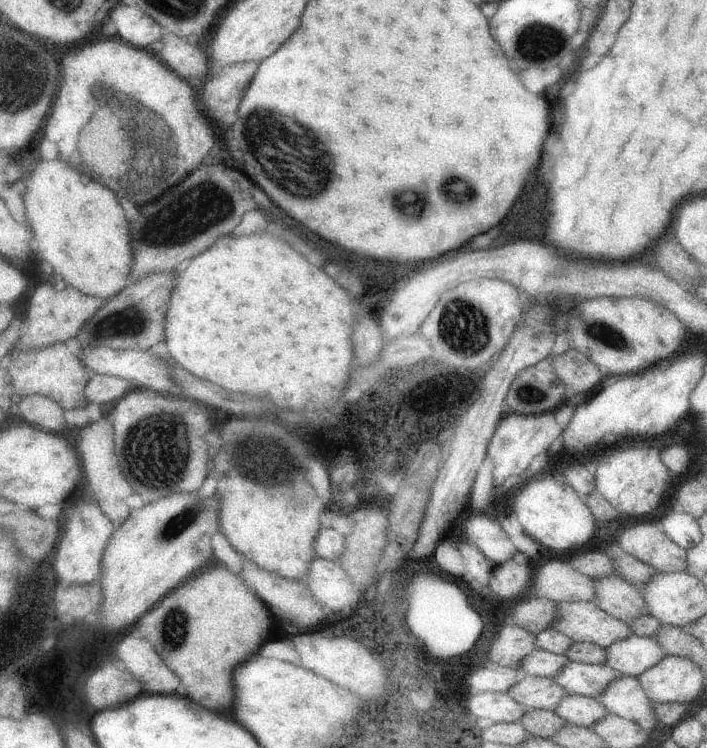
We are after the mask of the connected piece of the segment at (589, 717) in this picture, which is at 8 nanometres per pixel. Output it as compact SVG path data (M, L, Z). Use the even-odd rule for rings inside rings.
M567 696L553 712L567 724L579 728L591 728L609 714L609 710L599 700L585 696Z

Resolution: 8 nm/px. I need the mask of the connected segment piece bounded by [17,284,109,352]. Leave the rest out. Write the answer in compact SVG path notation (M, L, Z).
M41 284L39 288L35 288L33 296L29 296L29 298L31 298L29 326L27 326L27 332L23 334L21 342L17 344L17 348L21 352L33 352L33 350L49 348L55 344L71 344L75 340L75 336L79 336L83 332L83 328L89 324L89 320L93 320L93 316L109 302L103 298L87 296L71 286L63 292L57 292L53 288L53 284Z

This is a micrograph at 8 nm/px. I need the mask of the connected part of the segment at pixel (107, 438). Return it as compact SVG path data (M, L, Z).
M103 418L101 422L97 422L89 428L83 428L83 432L79 436L81 436L81 442L77 446L79 446L79 452L83 454L83 466L87 470L89 496L99 502L101 510L117 526L121 526L123 522L127 522L131 518L131 506L127 500L137 490L133 490L133 486L127 482L127 478L121 470L121 462L119 462L119 454L117 454L117 442L115 442L115 424L109 418Z

